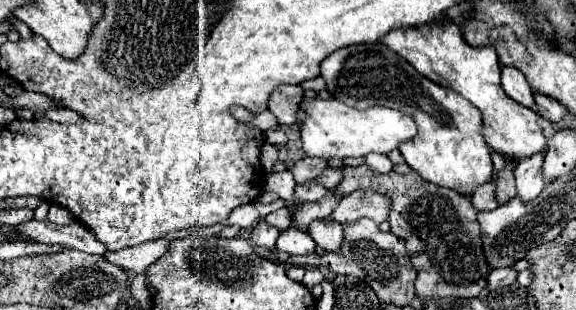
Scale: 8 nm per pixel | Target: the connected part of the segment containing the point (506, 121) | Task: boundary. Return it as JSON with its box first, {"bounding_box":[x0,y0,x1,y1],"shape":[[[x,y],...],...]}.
{"bounding_box":[381,24,547,160],"shape":[[[425,24],[421,28],[397,28],[381,38],[385,46],[405,58],[421,76],[429,78],[439,86],[447,86],[467,98],[483,114],[483,138],[487,146],[503,156],[521,160],[543,152],[547,138],[543,136],[537,114],[517,102],[513,102],[501,88],[499,82],[499,58],[493,46],[469,46],[461,34],[461,28],[449,24]]]}

